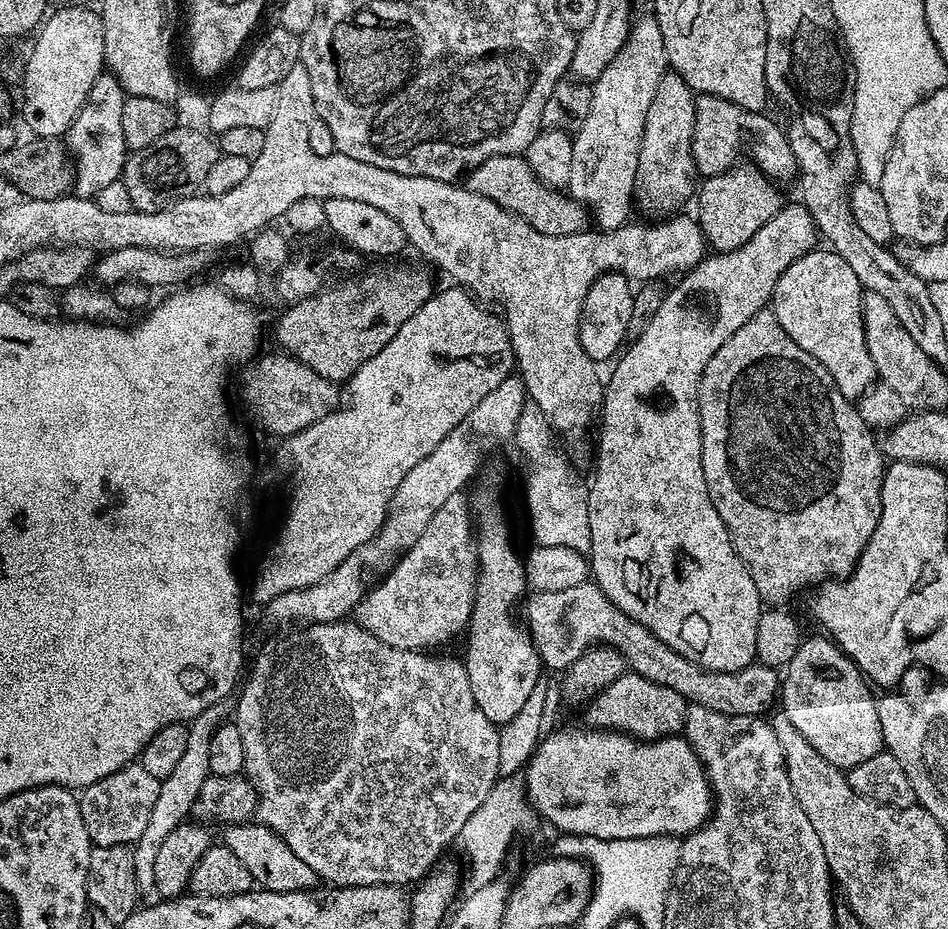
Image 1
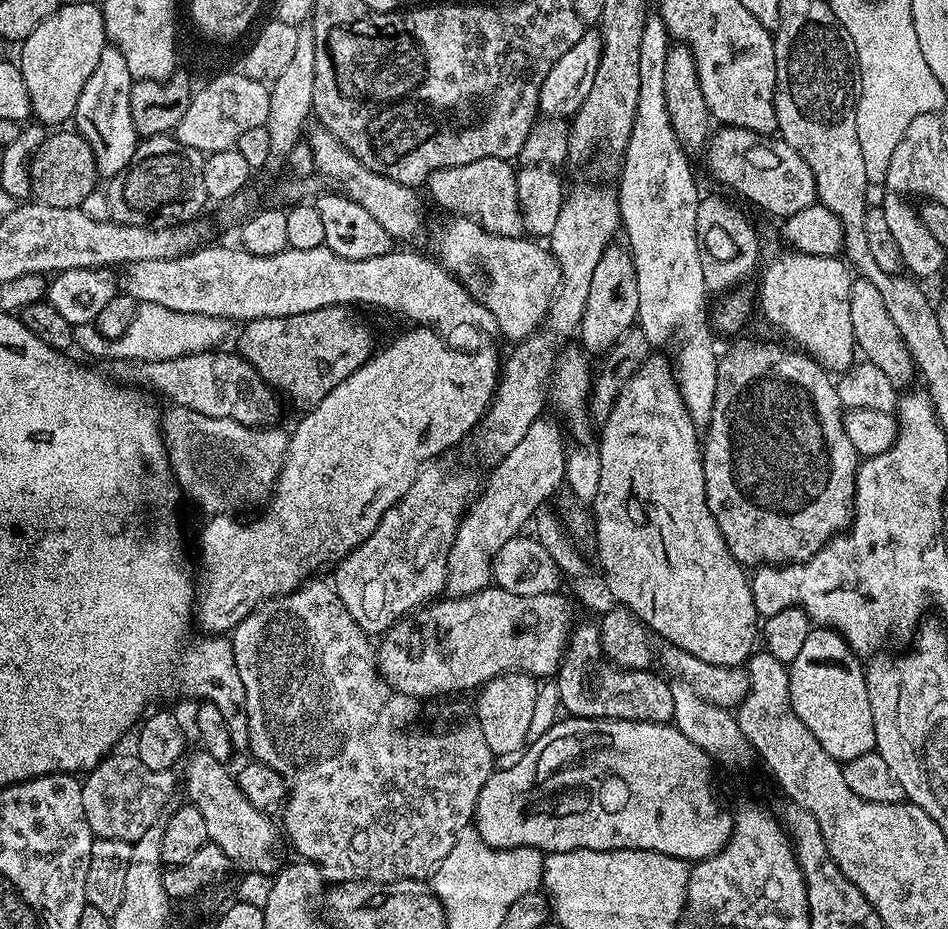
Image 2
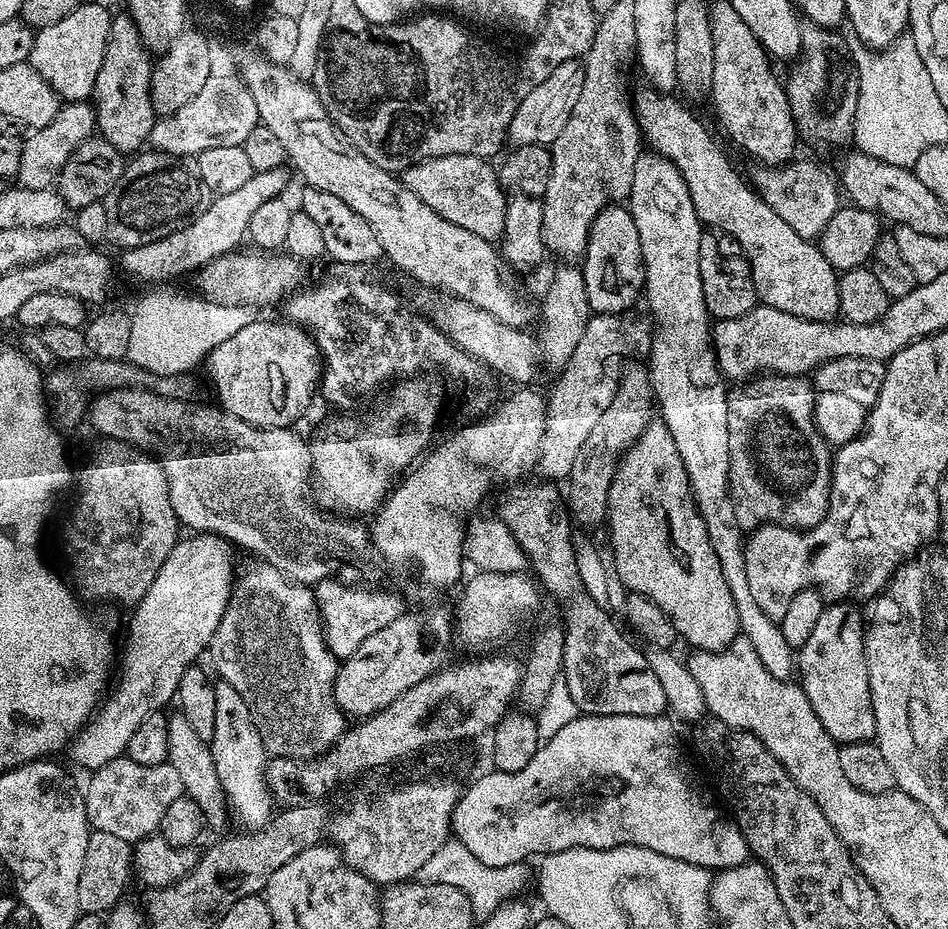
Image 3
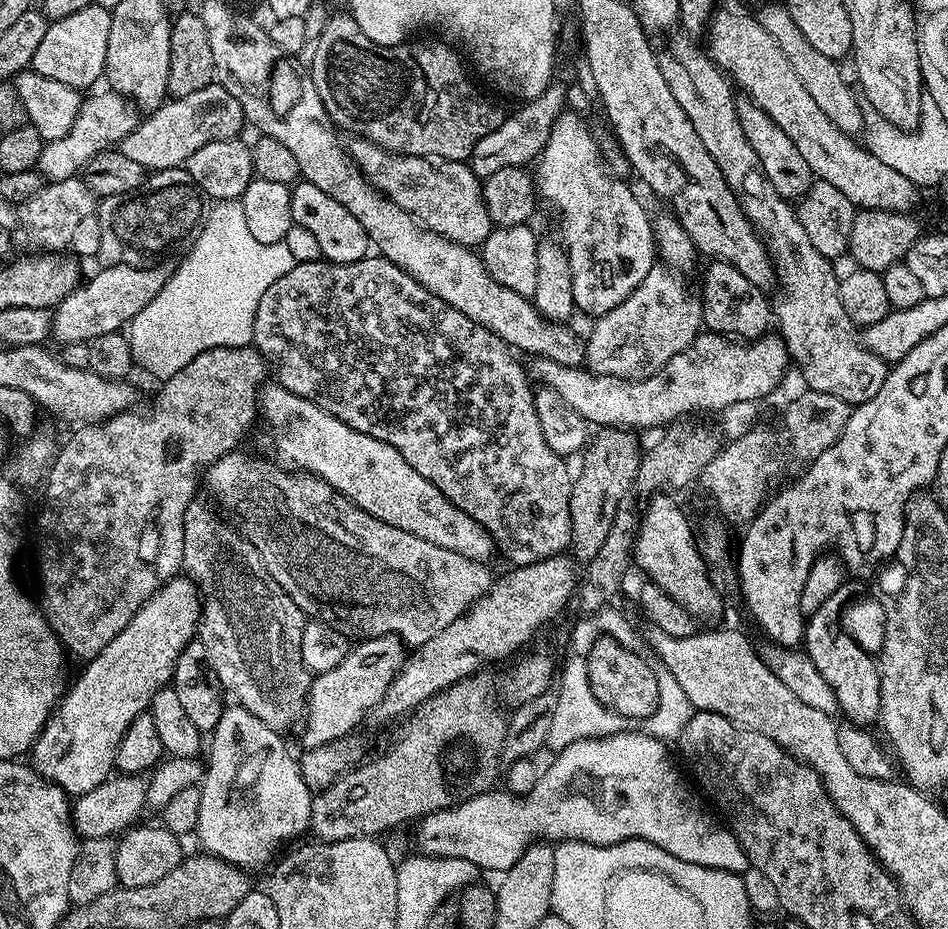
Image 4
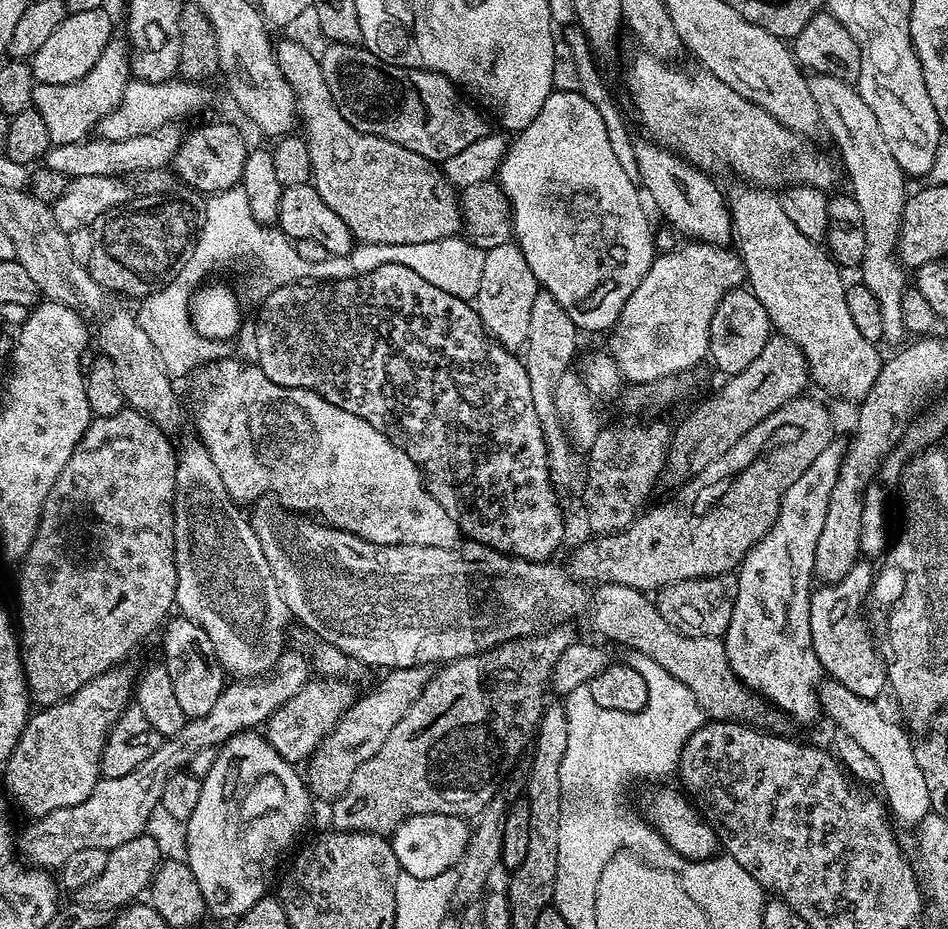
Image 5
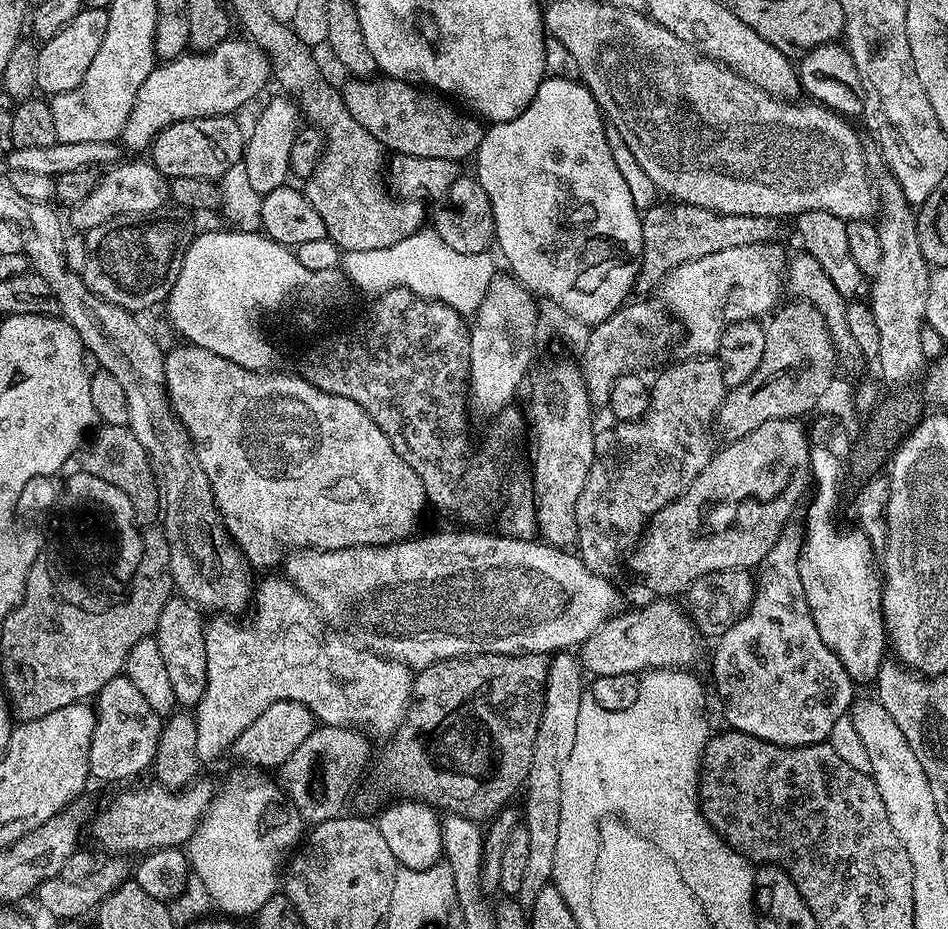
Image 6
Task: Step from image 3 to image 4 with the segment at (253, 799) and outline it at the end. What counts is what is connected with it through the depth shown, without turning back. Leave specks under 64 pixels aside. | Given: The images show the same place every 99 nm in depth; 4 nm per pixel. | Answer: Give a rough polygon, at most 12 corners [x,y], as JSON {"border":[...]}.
{"border":[[225,707],[199,785],[201,849],[253,870],[309,829],[285,737]]}

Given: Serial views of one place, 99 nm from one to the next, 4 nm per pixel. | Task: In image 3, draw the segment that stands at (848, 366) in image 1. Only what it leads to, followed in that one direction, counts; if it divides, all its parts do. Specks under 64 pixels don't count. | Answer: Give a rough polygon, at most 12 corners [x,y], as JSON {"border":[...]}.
{"border":[[635,93],[651,151],[709,229],[740,243],[759,303],[835,321],[840,282],[675,95]]}

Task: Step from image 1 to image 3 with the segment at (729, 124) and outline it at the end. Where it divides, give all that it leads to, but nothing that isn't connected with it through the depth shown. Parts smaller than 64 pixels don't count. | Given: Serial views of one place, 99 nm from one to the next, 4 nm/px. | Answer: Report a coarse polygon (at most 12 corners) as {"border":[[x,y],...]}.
{"border":[[800,159],[757,167],[760,197],[816,242],[842,192],[833,173]]}

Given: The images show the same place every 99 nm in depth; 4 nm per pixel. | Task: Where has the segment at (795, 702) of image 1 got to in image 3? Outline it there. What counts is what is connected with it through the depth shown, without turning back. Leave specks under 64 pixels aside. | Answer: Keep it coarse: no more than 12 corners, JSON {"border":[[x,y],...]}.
{"border":[[852,602],[829,603],[798,683],[837,745],[876,734]]}

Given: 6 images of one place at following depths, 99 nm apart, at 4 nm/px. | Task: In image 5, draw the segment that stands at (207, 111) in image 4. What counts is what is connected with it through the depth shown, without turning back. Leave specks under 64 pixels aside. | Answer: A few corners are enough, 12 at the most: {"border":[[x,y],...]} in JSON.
{"border":[[179,123],[122,142],[53,144],[43,167],[128,178],[171,165]]}

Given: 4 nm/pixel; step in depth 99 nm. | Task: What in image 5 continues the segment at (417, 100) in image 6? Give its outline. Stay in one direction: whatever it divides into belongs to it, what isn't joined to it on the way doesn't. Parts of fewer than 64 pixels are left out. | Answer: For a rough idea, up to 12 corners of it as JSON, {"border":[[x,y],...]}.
{"border":[[360,44],[318,56],[350,126],[433,162],[489,135],[456,85]]}

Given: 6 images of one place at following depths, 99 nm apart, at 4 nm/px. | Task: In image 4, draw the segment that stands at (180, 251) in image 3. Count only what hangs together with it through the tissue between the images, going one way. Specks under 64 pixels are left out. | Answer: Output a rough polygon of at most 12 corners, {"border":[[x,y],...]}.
{"border":[[109,264],[52,312],[51,339],[90,342],[132,323],[172,268]]}

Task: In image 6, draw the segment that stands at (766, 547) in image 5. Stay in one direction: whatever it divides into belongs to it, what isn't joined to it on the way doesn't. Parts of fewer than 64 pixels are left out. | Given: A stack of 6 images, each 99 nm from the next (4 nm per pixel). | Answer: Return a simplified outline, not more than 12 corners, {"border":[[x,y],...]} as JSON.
{"border":[[789,526],[715,641],[725,725],[825,743],[854,681],[808,612]]}

